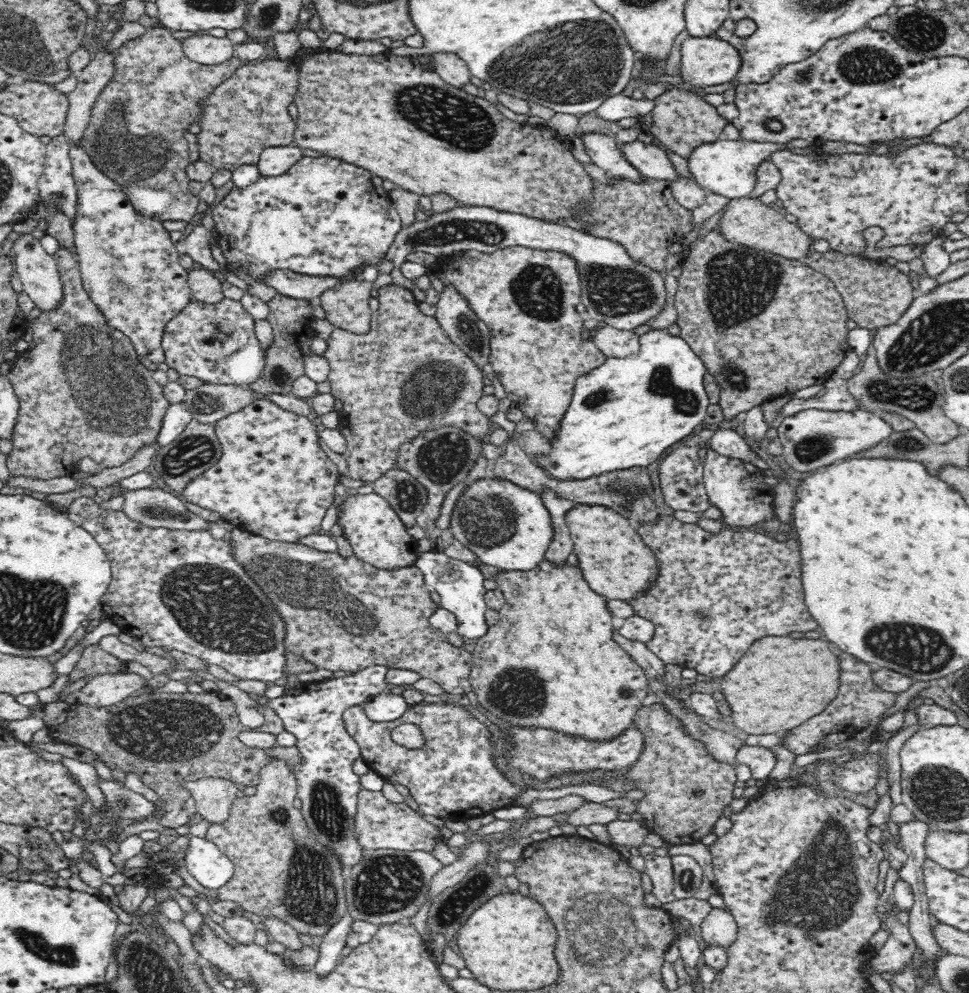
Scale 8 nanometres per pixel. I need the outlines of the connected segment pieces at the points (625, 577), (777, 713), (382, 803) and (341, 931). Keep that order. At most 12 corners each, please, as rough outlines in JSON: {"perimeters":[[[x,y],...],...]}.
{"perimeters":[[[578,504],[566,522],[594,592],[628,602],[659,566],[626,517]],[[764,637],[718,681],[737,728],[780,734],[839,690],[828,642]],[[361,787],[362,850],[432,853],[440,830],[406,803]],[[346,913],[316,940],[313,969],[326,976],[338,965],[353,918]]]}

